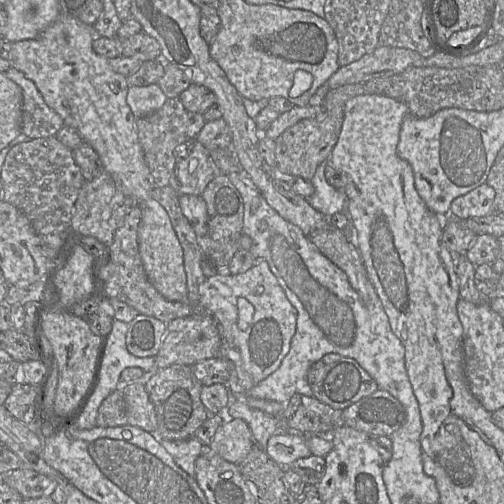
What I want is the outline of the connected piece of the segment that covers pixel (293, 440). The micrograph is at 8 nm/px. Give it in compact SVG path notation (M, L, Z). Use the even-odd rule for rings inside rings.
M294 431L278 432L267 443L267 455L282 467L290 466L300 458L311 456L304 434Z

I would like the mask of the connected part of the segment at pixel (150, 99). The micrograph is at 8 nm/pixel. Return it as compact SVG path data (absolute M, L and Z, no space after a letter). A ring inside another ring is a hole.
M158 84L148 86L130 86L126 97L136 119L159 110L167 100Z

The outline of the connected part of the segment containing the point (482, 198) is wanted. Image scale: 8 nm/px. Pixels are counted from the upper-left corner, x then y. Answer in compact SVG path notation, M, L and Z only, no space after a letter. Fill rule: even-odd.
M484 183L470 192L455 198L450 206L450 215L456 219L484 217L493 213L495 190Z

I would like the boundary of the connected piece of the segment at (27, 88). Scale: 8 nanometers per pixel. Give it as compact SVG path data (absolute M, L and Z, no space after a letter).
M12 66L3 73L22 89L21 132L31 139L54 136L64 121L46 104L35 84Z

